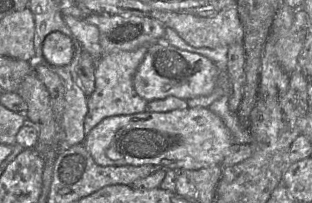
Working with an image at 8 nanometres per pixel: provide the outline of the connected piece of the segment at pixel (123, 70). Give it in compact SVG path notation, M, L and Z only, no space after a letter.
M145 44L131 51L116 51L103 55L97 61L95 69L96 89L88 97L88 112L84 123L86 135L105 118L147 111L148 101L137 94L134 89L133 78L145 58L149 46Z

